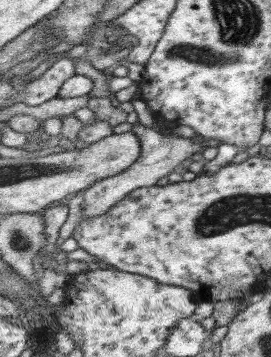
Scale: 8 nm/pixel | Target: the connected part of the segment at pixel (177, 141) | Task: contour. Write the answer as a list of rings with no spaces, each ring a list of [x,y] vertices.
[[[136,124],[131,132],[138,135],[138,141],[141,142],[143,153],[140,154],[140,158],[127,170],[120,172],[118,175],[101,179],[99,182],[92,184],[87,191],[84,190],[86,192],[86,203],[84,203],[84,217],[82,217],[82,221],[86,220],[86,218],[106,214],[116,203],[122,201],[134,190],[156,185],[162,177],[168,177],[172,171],[177,171],[182,163],[184,163],[184,159],[190,159],[194,153],[202,153],[208,147],[218,149],[219,145],[222,145],[217,139],[209,139],[202,136],[202,139],[206,140],[207,143],[206,146],[200,147],[194,143],[194,136],[184,138],[171,134],[164,135],[142,124]]]

